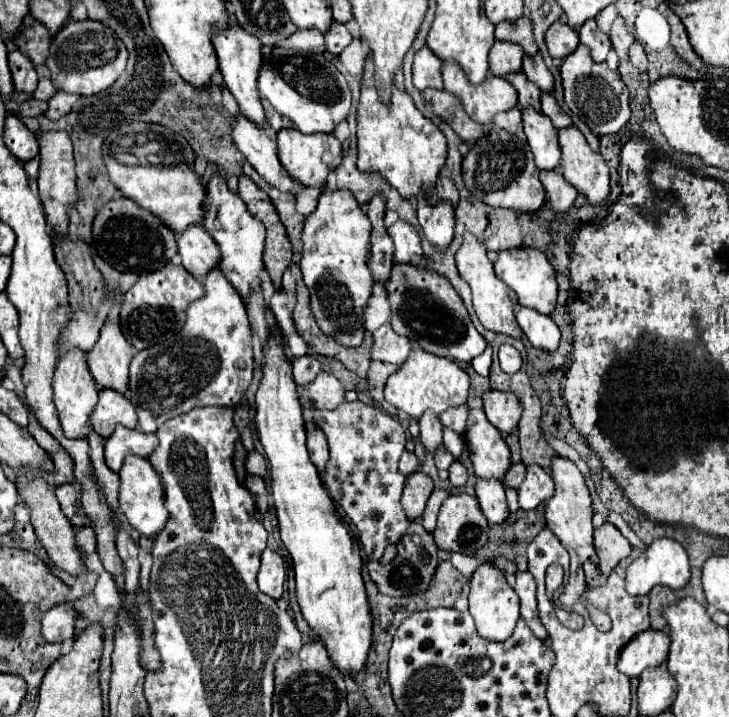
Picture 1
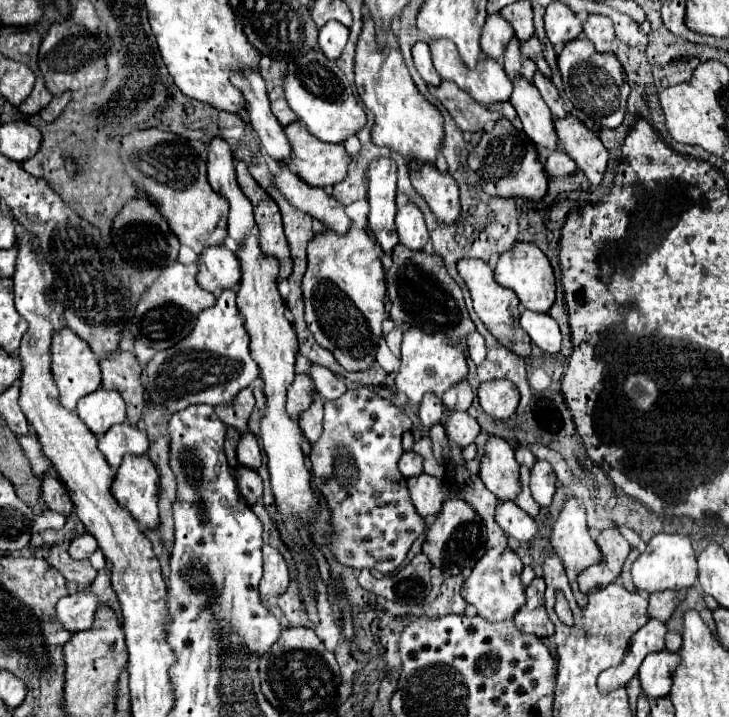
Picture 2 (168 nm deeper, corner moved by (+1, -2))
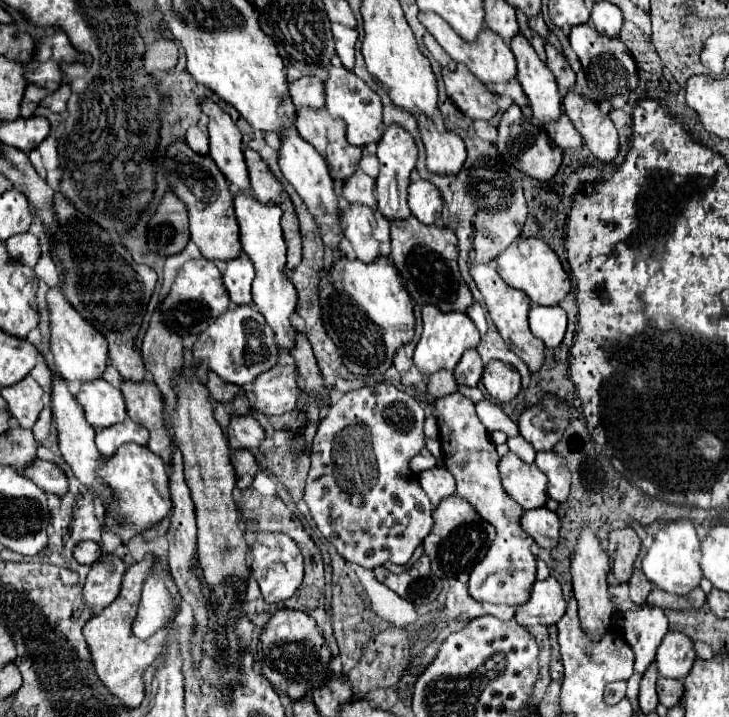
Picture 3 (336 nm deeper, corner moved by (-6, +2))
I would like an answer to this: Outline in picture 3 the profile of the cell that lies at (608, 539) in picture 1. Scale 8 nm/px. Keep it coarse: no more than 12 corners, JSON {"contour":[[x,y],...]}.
{"contour":[[633,528],[609,534],[611,586],[629,582],[641,540]]}

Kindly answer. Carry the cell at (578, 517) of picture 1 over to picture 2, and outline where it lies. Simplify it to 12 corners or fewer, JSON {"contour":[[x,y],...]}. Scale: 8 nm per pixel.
{"contour":[[576,498],[566,500],[550,542],[578,606],[578,576],[602,560]]}

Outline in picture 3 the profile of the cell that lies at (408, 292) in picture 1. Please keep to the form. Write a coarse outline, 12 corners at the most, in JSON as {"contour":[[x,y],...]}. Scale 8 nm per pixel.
{"contour":[[391,222],[391,260],[415,304],[467,312],[457,238]]}

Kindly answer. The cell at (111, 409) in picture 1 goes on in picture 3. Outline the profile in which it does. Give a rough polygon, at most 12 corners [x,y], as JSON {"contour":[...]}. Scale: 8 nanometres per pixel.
{"contour":[[87,382],[77,394],[93,428],[127,418],[119,388]]}

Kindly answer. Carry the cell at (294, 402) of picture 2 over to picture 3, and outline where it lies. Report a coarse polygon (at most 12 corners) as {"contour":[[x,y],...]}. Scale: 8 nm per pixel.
{"contour":[[273,366],[253,382],[255,408],[287,414],[297,406],[295,366]]}

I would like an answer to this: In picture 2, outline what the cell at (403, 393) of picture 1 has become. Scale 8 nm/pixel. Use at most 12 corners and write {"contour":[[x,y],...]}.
{"contour":[[410,326],[396,390],[442,396],[468,376],[464,346]]}

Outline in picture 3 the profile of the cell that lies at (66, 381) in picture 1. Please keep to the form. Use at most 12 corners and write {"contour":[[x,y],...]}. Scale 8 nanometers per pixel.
{"contour":[[47,294],[55,372],[85,384],[107,368],[107,340],[65,300]]}

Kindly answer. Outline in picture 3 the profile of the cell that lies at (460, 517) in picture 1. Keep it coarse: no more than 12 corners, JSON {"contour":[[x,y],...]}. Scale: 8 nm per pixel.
{"contour":[[459,496],[423,540],[439,578],[471,572],[495,528]]}

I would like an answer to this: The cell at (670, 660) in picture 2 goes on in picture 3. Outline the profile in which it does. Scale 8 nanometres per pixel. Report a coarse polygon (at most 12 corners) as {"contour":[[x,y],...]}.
{"contour":[[669,632],[657,648],[663,678],[685,678],[693,666],[693,642]]}

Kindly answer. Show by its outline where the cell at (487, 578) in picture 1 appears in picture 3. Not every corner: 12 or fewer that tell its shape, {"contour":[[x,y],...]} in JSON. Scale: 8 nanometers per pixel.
{"contour":[[461,392],[435,408],[457,494],[497,530],[471,570],[477,602],[521,606],[535,582],[523,508]]}

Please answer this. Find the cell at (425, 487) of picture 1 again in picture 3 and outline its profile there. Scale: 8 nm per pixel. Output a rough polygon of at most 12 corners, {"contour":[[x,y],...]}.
{"contour":[[447,468],[419,474],[433,506],[455,494],[455,478]]}

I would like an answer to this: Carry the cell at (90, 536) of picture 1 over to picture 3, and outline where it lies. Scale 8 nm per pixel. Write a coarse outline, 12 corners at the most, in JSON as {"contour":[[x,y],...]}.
{"contour":[[91,540],[79,542],[73,556],[79,564],[95,564],[101,548]]}

